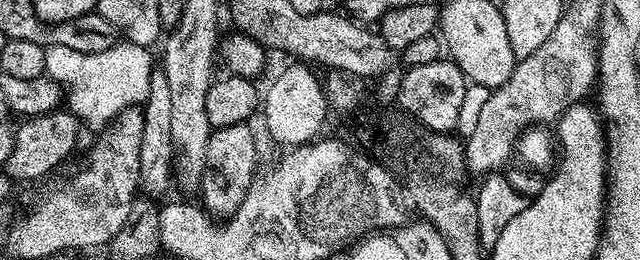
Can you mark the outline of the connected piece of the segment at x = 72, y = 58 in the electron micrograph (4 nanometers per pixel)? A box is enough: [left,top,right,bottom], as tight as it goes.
[45,39,155,131]

